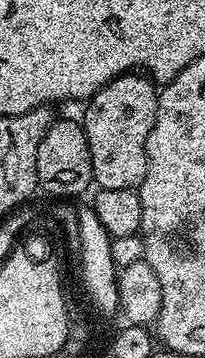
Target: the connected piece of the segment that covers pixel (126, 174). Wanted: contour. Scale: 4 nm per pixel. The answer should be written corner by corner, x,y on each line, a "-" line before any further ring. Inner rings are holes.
134,71
110,80
86,101
81,123
89,142
93,180
99,188
138,189
145,178
147,139
157,118
159,93
156,81

